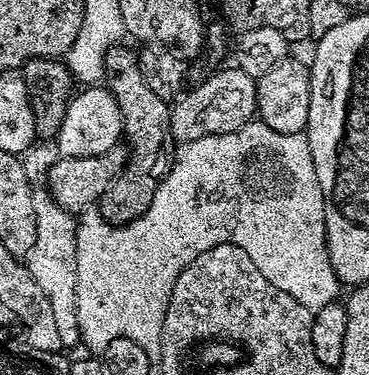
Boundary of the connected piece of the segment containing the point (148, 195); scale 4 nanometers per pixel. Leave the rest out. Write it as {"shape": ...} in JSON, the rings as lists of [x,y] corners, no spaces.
{"shape":[[[116,44],[109,48],[103,68],[105,85],[117,100],[117,108],[121,108],[125,145],[129,153],[121,176],[99,197],[97,209],[103,215],[103,219],[112,226],[124,226],[126,222],[137,220],[149,208],[149,204],[153,204],[153,192],[157,192],[161,180],[169,172],[171,161],[175,158],[177,143],[171,127],[171,106],[168,99],[157,96],[157,92],[151,91],[145,80],[141,80],[141,68],[136,51],[126,50],[123,44]]]}

